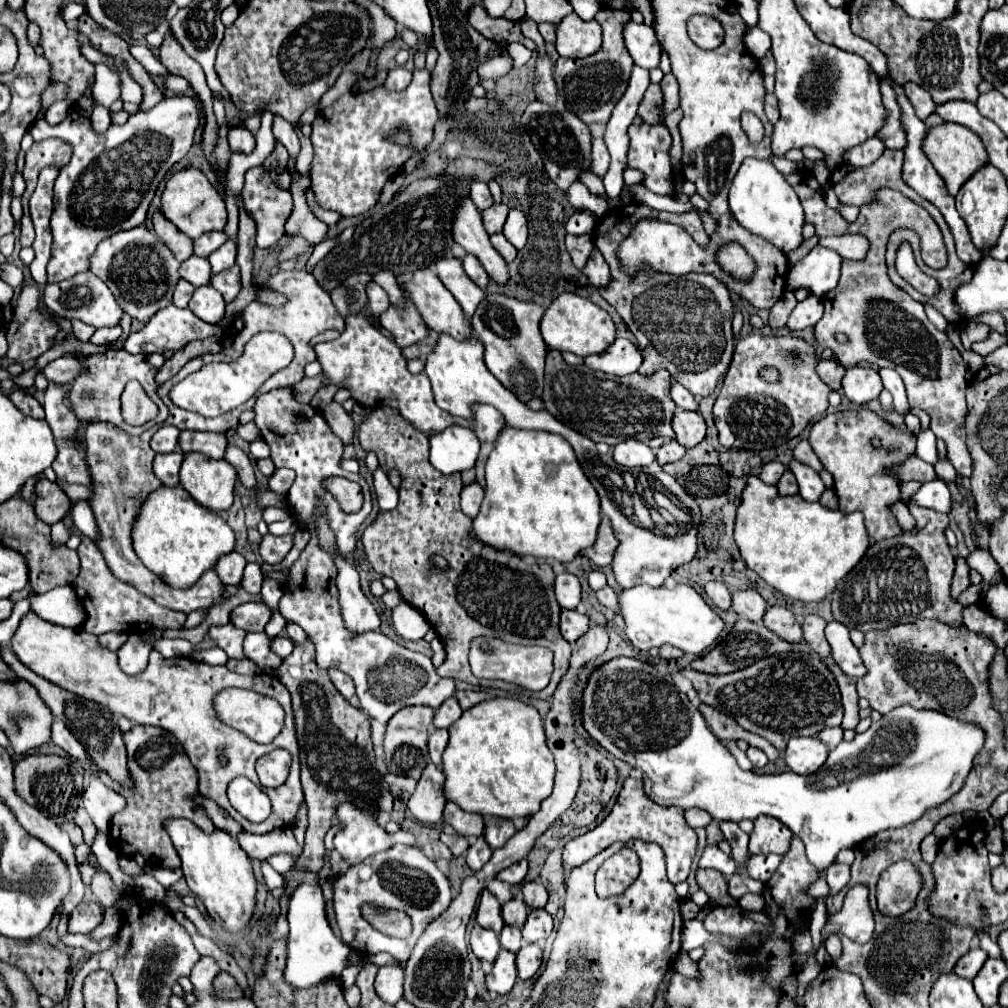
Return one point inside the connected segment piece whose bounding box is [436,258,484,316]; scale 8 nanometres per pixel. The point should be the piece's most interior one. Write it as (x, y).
(450, 271)

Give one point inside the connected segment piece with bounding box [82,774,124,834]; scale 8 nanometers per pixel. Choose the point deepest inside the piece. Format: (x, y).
(102, 803)

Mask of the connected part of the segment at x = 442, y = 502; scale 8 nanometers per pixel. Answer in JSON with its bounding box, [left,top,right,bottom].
[358,406,572,698]

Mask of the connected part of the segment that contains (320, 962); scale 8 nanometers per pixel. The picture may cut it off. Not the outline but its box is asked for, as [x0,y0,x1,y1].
[286,884,350,988]

